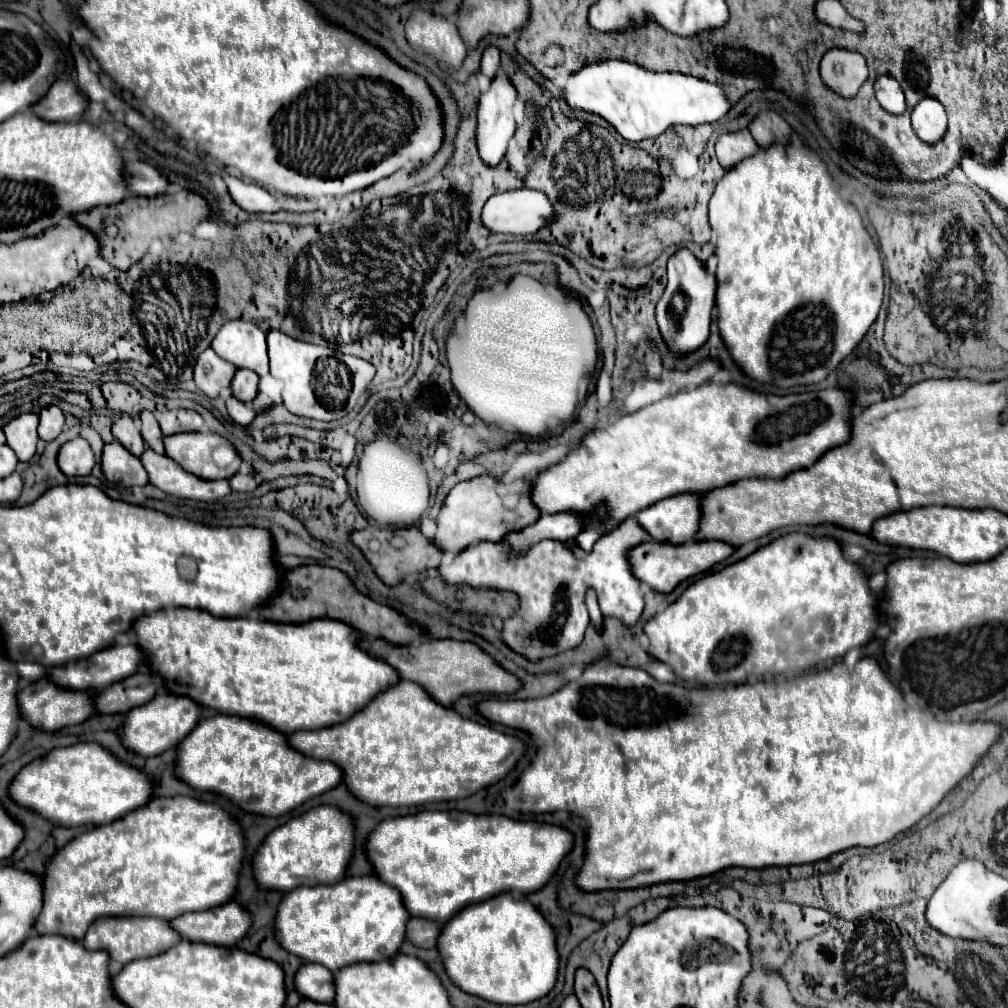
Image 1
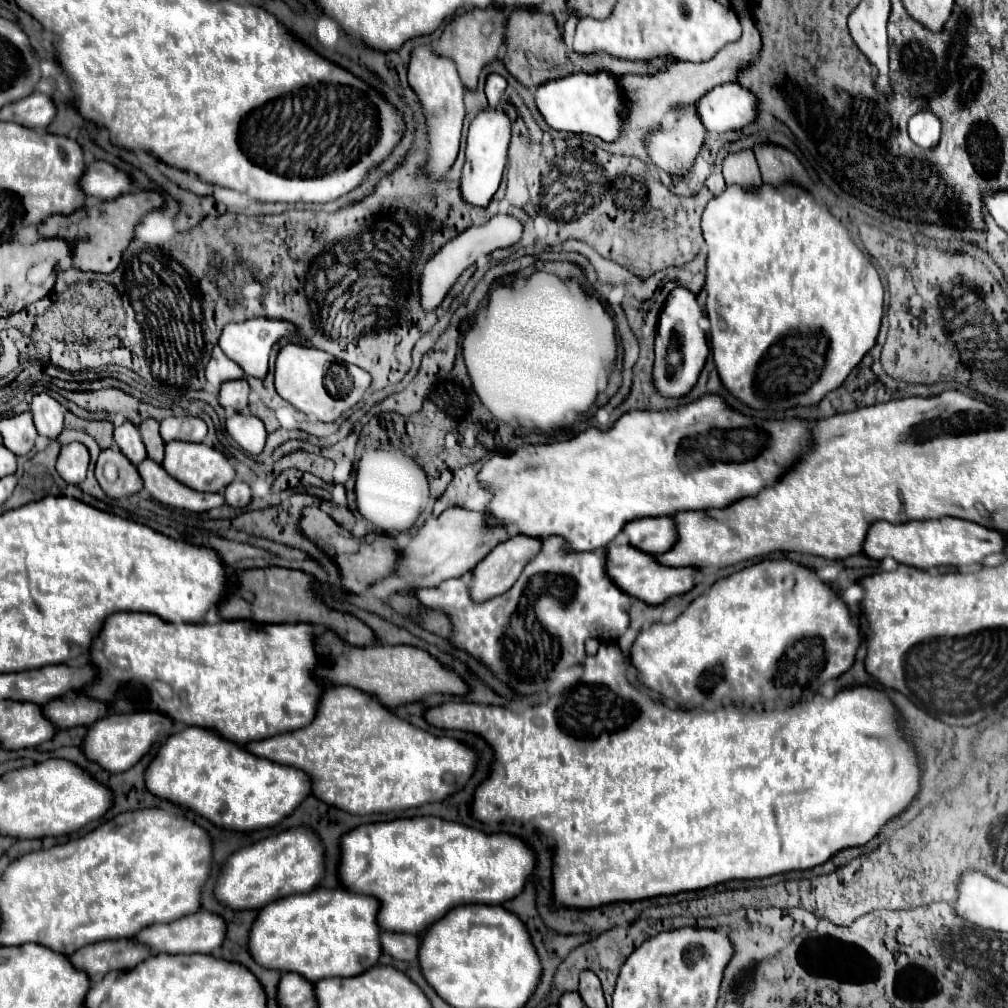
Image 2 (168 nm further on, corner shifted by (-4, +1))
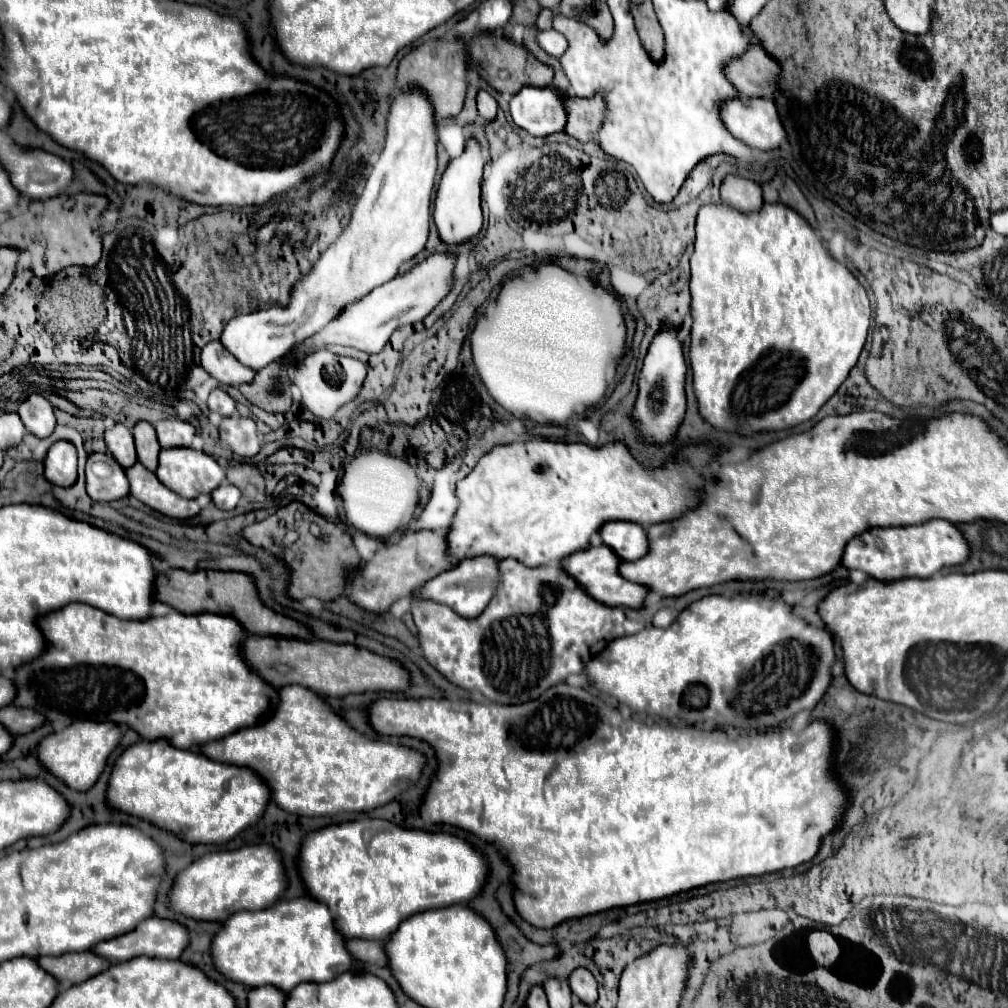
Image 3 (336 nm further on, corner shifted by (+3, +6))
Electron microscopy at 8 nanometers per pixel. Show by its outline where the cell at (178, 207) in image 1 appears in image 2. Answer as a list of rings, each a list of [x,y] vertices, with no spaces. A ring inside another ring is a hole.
[[[130,192],[124,196],[118,196],[116,200],[108,202],[94,202],[88,204],[70,216],[50,216],[44,224],[38,226],[38,232],[42,238],[64,238],[72,246],[72,260],[78,270],[92,270],[100,274],[110,274],[122,258],[122,252],[126,250],[128,242],[134,236],[134,226],[142,220],[146,212],[160,210],[164,206],[164,200],[158,192]]]

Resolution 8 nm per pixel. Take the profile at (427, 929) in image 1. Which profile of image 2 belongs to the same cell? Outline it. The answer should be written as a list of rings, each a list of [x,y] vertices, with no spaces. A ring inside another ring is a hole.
[[[382,932],[380,944],[382,944],[382,952],[388,954],[388,956],[392,956],[394,960],[412,962],[412,960],[416,960],[420,938],[418,936],[412,936],[412,934]]]

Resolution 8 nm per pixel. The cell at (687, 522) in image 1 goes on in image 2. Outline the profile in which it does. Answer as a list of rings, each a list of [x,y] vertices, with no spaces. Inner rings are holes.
[[[640,518],[632,520],[622,530],[628,536],[628,544],[658,556],[670,550],[676,542],[676,526],[672,518]]]

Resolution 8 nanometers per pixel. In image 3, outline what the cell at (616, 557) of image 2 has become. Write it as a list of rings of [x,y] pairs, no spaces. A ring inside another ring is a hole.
[[[599,545],[599,547],[589,547],[585,551],[577,551],[573,555],[569,555],[565,559],[565,569],[571,577],[575,577],[575,581],[579,581],[583,585],[583,589],[587,589],[587,593],[591,597],[595,597],[597,601],[605,603],[605,605],[617,605],[617,607],[631,607],[631,609],[641,609],[645,603],[645,597],[649,593],[649,589],[645,585],[627,581],[623,575],[619,575],[619,557],[615,557],[615,553],[611,553],[611,549],[607,545]]]

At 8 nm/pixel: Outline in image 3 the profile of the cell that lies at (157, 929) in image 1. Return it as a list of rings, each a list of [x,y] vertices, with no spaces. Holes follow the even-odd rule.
[[[79,951],[79,953],[67,953],[59,957],[39,957],[39,965],[55,975],[59,981],[71,981],[83,983],[95,973],[105,971],[107,965],[111,965],[107,959],[95,955],[93,951]]]

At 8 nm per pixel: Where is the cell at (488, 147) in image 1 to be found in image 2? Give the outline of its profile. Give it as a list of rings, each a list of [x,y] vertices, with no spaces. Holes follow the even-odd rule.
[[[482,110],[470,124],[466,138],[466,160],[460,176],[460,196],[474,208],[486,208],[498,190],[502,170],[506,164],[506,150],[510,142],[510,120],[504,112]]]

